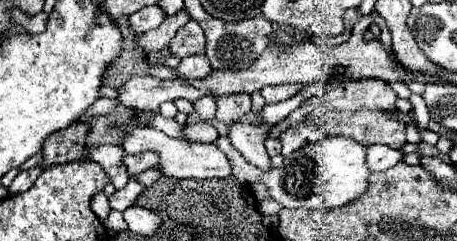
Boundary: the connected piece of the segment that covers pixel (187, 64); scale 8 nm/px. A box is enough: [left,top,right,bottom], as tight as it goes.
[177,55,213,79]

